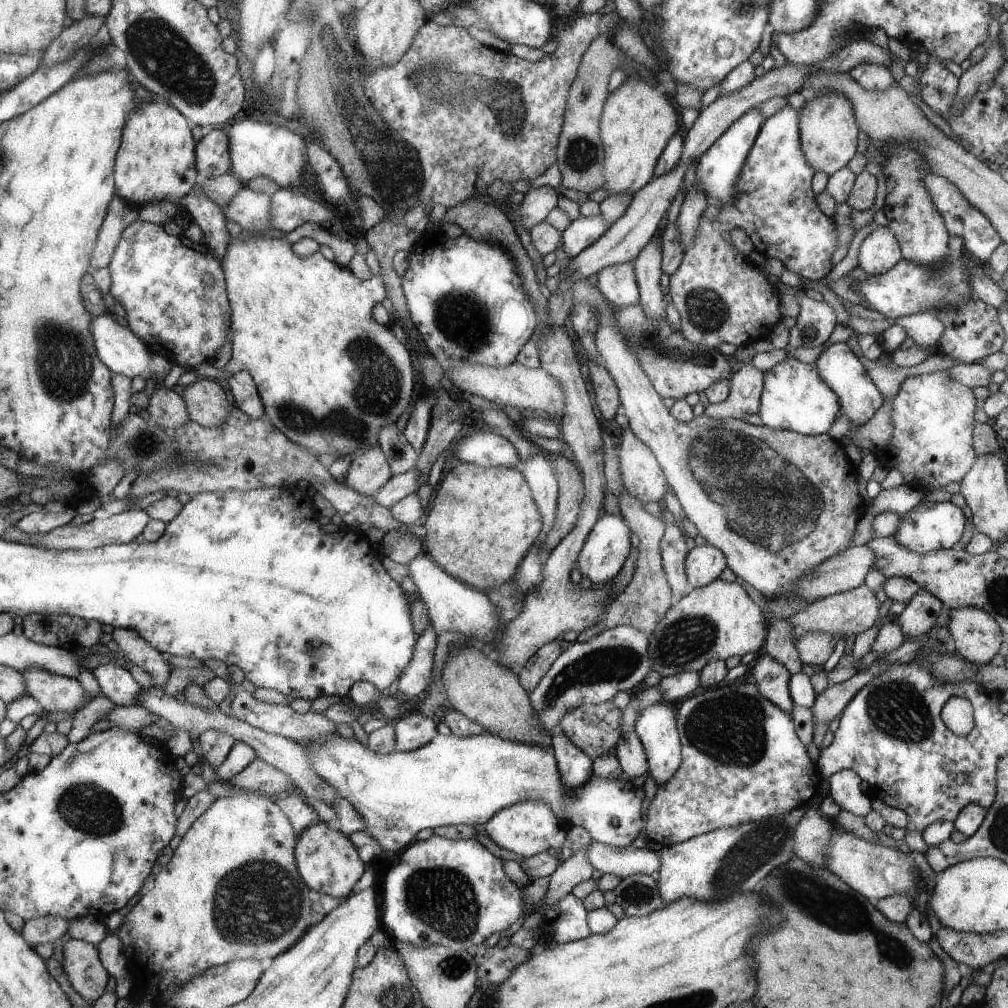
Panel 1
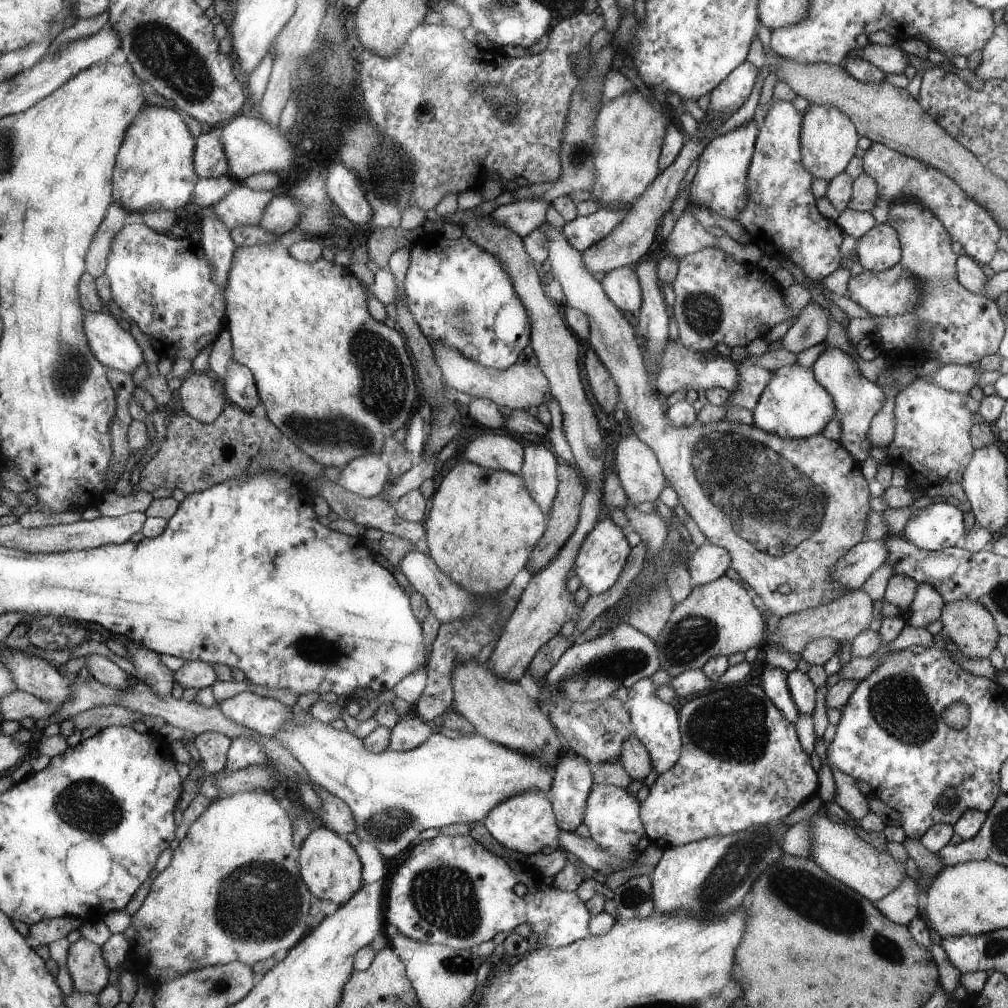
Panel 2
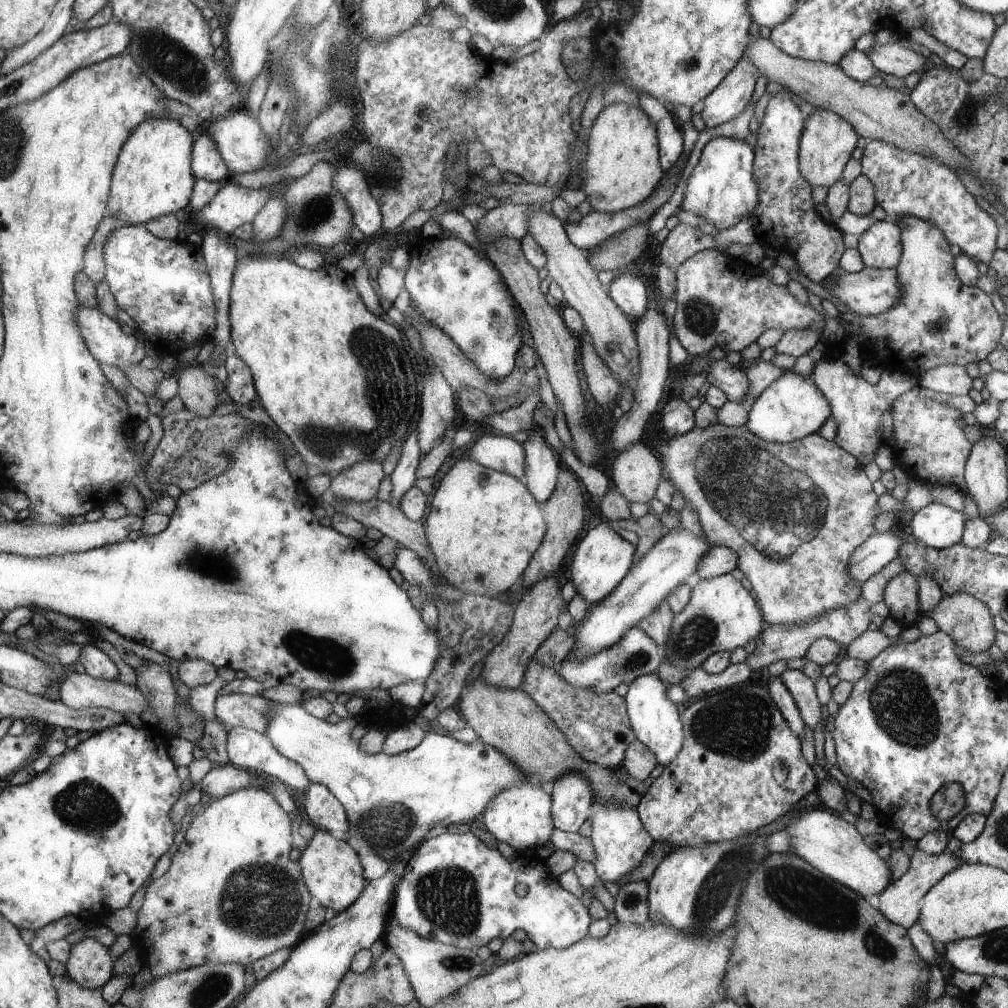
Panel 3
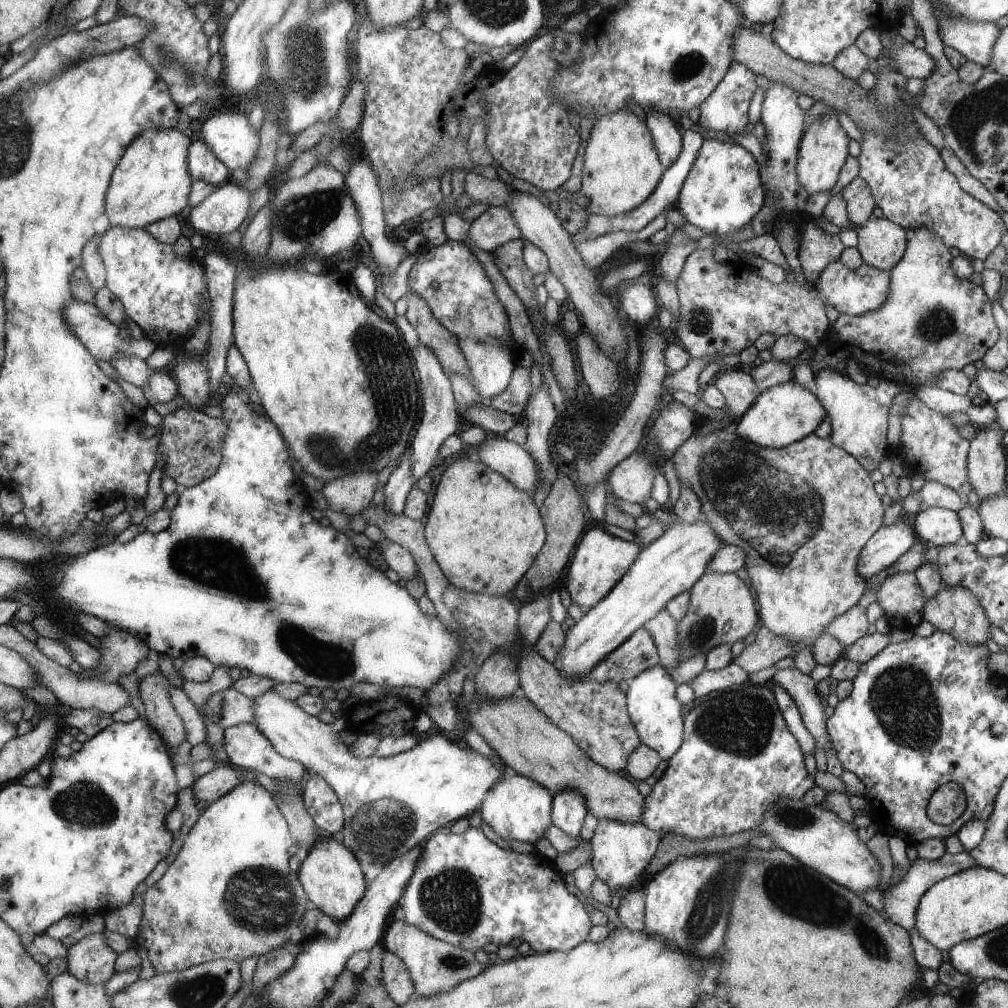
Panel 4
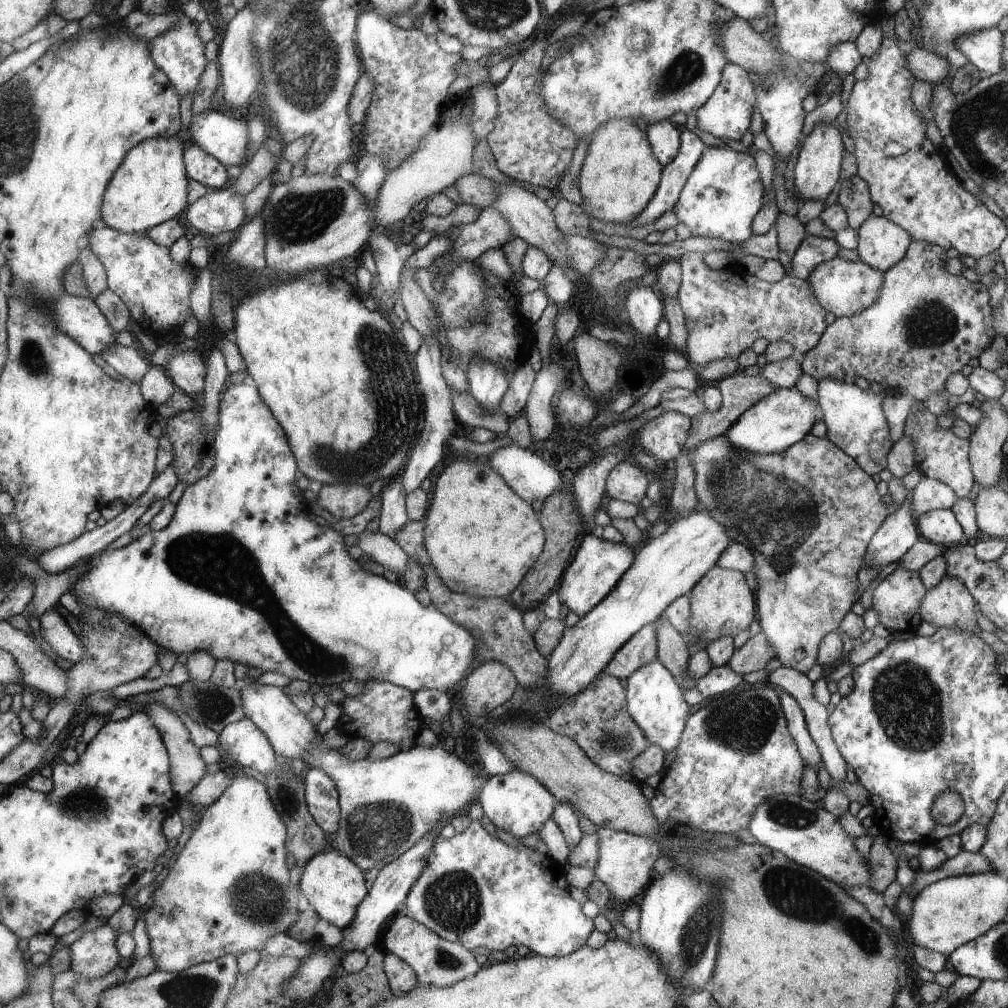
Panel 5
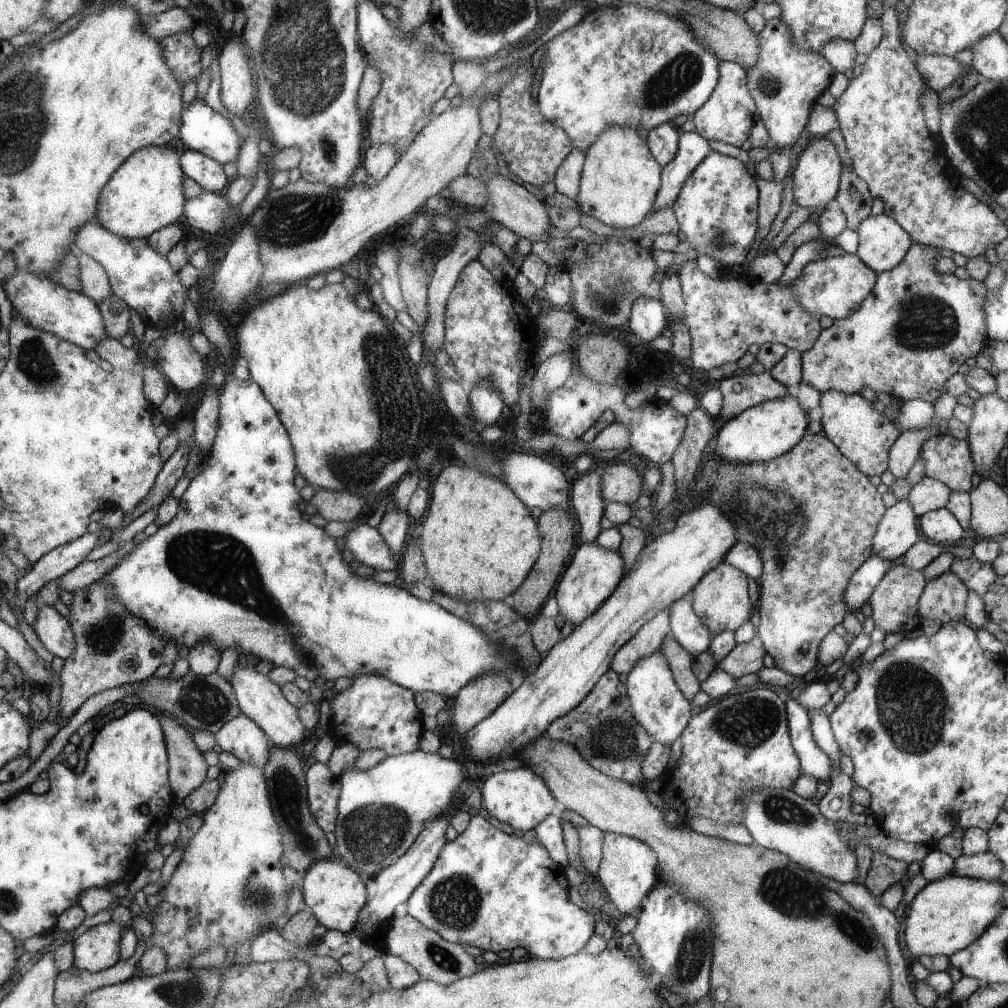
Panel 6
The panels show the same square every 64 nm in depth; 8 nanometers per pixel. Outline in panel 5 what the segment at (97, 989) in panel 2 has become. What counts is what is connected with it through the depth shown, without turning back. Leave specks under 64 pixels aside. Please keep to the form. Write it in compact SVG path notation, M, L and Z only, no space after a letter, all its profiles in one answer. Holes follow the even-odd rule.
M106 922L98 929L84 933L68 947L71 958L70 969L84 978L100 978L116 969L122 957L116 946L117 934Z

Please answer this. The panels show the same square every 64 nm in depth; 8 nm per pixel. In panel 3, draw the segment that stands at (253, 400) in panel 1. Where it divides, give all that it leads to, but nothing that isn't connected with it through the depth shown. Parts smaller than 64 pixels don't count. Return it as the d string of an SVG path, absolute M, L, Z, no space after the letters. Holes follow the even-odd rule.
M231 349L226 362L228 377L225 381L226 392L234 402L248 404L257 398L253 376L246 363L239 359Z

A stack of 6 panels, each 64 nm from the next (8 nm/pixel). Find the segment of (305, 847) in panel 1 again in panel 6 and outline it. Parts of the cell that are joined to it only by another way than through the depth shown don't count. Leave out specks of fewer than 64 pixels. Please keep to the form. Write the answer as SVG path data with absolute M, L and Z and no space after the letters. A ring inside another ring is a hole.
M340 857L318 861L304 873L303 907L309 908L319 924L327 929L340 930L346 936L360 924L360 912L366 906L366 888L359 872L354 872Z

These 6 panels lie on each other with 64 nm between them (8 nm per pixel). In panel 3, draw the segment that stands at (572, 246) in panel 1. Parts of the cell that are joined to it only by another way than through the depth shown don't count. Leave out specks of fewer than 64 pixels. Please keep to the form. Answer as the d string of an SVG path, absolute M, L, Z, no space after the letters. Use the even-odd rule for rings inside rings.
M683 170L678 173L679 176L676 179L671 177L662 189L644 203L616 213L592 210L580 220L564 222L570 242L579 249L588 250L595 248L614 233L625 231L634 223L649 222L658 209L672 196L682 172Z

